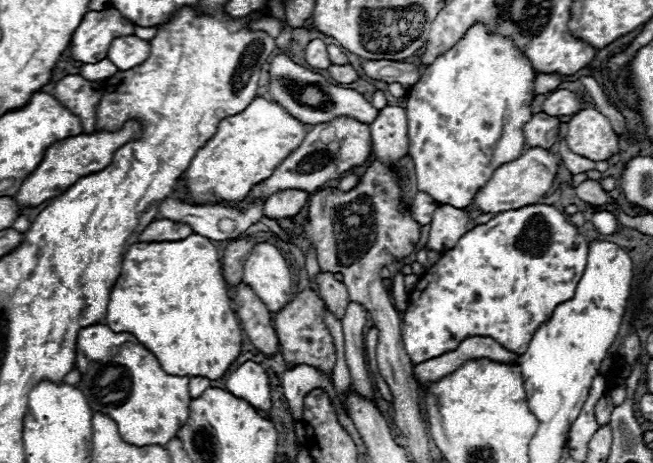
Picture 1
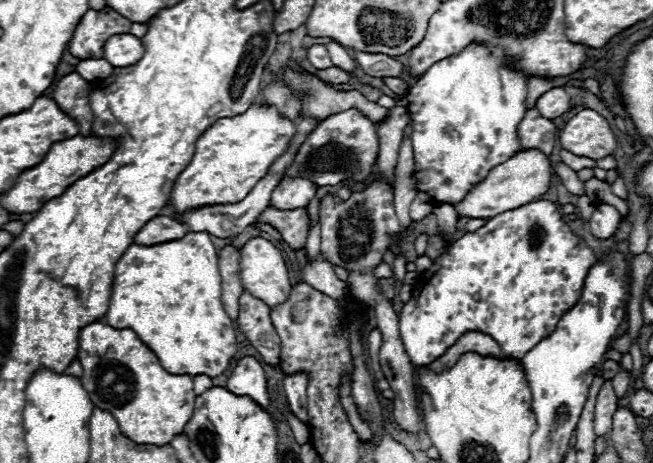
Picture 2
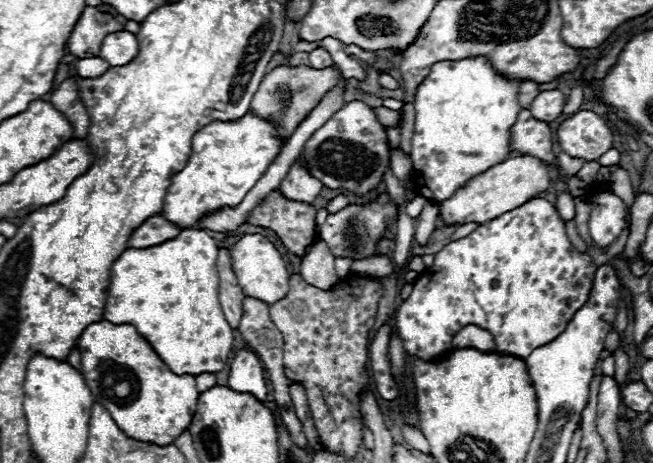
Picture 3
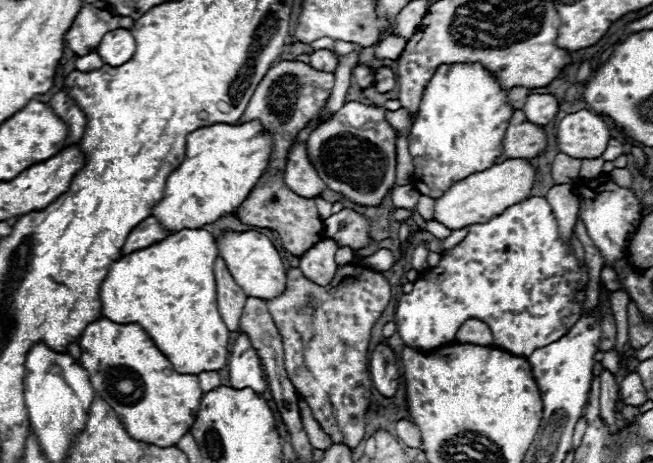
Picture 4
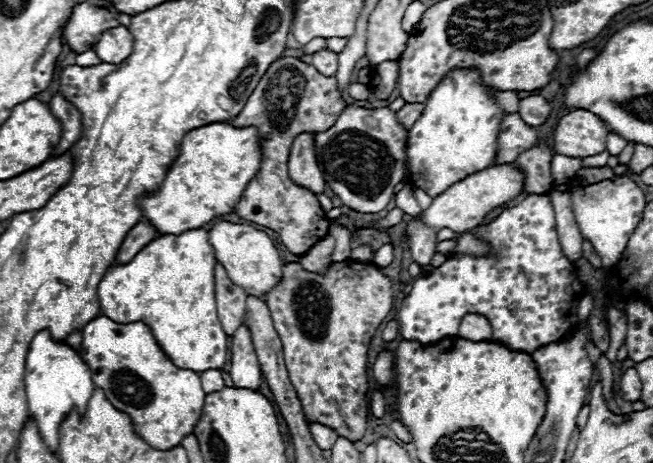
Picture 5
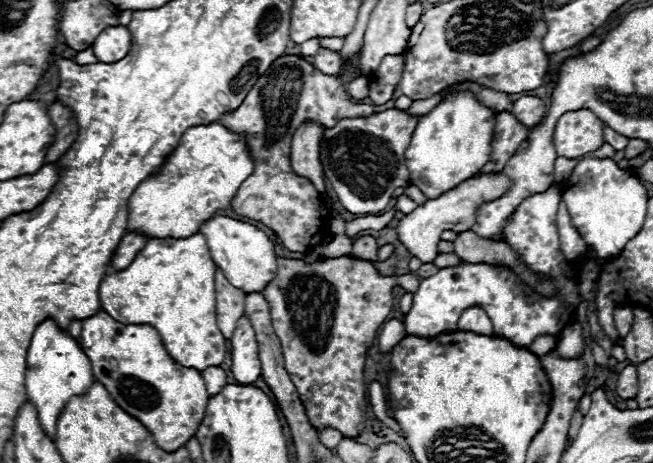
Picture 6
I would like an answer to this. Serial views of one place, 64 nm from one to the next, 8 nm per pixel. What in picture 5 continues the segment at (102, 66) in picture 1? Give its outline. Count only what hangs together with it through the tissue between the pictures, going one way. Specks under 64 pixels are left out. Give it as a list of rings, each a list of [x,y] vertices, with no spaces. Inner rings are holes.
[[[88,50],[88,52],[82,52],[82,54],[78,54],[76,56],[76,64],[78,66],[82,66],[82,68],[88,68],[88,66],[98,66],[102,60],[92,52],[92,50]]]

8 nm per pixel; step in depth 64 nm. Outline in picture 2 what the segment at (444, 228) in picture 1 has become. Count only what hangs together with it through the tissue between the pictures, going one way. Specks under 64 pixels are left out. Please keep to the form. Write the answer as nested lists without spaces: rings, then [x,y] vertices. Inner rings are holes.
[[[438,204],[434,208],[434,216],[436,216],[436,222],[438,222],[438,232],[440,234],[450,236],[450,234],[456,232],[458,222],[460,222],[460,216],[454,210],[454,206],[450,206],[450,204]]]

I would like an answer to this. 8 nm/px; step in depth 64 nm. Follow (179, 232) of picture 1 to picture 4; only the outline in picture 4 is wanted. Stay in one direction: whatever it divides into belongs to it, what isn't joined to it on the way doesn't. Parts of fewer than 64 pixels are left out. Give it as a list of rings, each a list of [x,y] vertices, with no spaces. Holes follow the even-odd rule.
[[[154,216],[142,220],[126,238],[126,244],[122,248],[122,254],[130,254],[134,250],[140,250],[140,248],[146,248],[146,246],[152,246],[154,242],[160,242],[164,238],[168,238],[172,232],[166,230]]]

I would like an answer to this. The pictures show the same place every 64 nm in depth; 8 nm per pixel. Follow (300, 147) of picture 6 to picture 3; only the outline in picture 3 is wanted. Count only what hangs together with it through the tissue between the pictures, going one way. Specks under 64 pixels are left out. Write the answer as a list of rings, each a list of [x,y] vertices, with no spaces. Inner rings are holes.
[[[298,162],[292,164],[290,172],[286,174],[286,178],[280,182],[280,194],[286,200],[294,200],[294,202],[312,202],[322,190],[322,182],[312,178],[302,166],[298,166]]]

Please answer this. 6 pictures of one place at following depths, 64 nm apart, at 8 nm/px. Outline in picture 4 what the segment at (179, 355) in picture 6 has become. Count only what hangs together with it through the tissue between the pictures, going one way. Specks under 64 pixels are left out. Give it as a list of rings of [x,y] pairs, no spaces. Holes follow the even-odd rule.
[[[202,228],[180,230],[176,234],[170,234],[162,242],[122,256],[110,266],[110,272],[100,288],[102,316],[116,324],[140,324],[144,332],[152,338],[156,348],[170,360],[174,370],[180,374],[198,374],[224,368],[228,360],[230,330],[222,322],[216,304],[216,278],[214,278],[216,258],[218,258],[216,242],[212,234]]]

